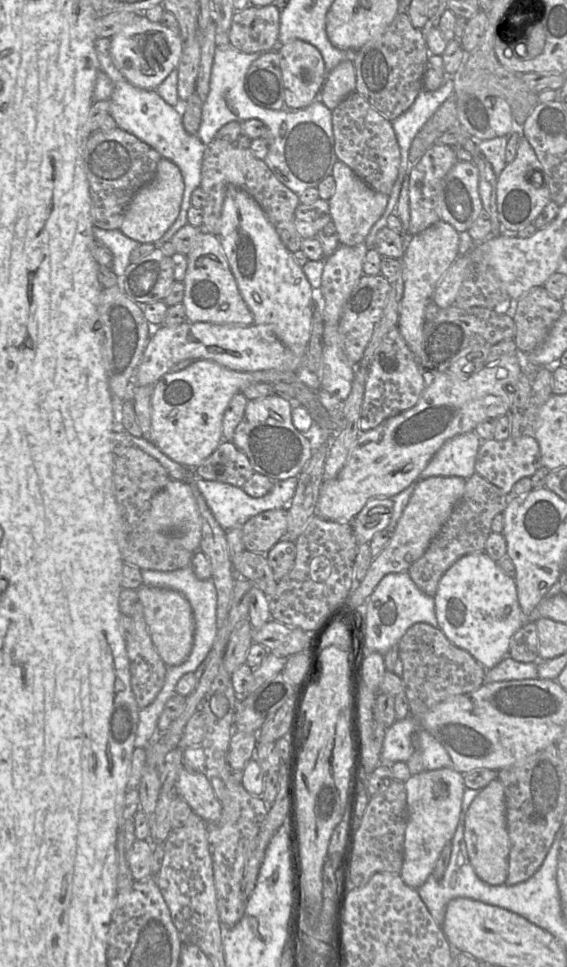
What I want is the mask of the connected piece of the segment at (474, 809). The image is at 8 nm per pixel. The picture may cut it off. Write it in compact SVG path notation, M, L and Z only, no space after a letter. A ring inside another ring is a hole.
M498 777L480 789L471 802L465 814L463 838L476 875L490 885L504 884L508 873L510 840L506 825L505 792Z

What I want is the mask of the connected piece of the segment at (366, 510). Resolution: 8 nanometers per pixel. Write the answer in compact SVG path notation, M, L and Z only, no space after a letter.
M392 498L370 499L352 521L352 530L357 543L369 544L377 532L388 527L392 512Z

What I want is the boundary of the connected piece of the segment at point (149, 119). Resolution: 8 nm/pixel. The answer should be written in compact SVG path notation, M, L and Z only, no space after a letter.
M107 37L97 38L95 42L99 70L105 72L114 84L114 90L108 99L110 101L109 113L115 119L119 128L135 135L158 151L162 157L175 163L179 167L184 181L184 192L179 215L164 235L153 243L155 247L160 247L163 243L170 241L173 235L188 223L187 212L192 206L191 195L194 189L200 187L201 184L205 144L197 135L187 133L182 123L179 107L169 105L156 90L138 88L124 78L113 63L110 54L110 42L111 39Z

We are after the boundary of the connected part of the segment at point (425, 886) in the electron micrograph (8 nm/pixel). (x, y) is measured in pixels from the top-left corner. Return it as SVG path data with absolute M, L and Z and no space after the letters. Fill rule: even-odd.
M431 874L426 881L419 886L416 890L431 913L435 922L441 927L445 918L446 906L453 898L454 895L453 884L448 884L445 879L435 879Z

